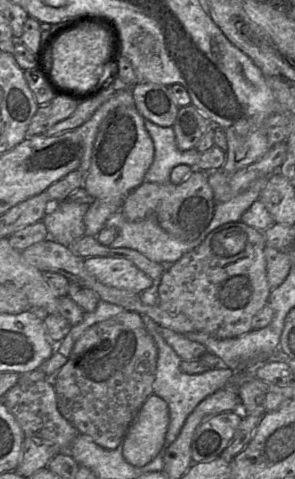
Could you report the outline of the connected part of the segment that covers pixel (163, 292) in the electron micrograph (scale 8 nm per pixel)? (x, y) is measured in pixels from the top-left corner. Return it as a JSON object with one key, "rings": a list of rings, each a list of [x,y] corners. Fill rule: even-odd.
{"rings":[[[242,221],[217,227],[198,247],[167,266],[158,283],[157,304],[170,315],[186,315],[196,327],[194,332],[206,333],[218,339],[233,338],[253,330],[253,318],[268,303],[271,291],[267,279],[265,247],[263,232]]]}

